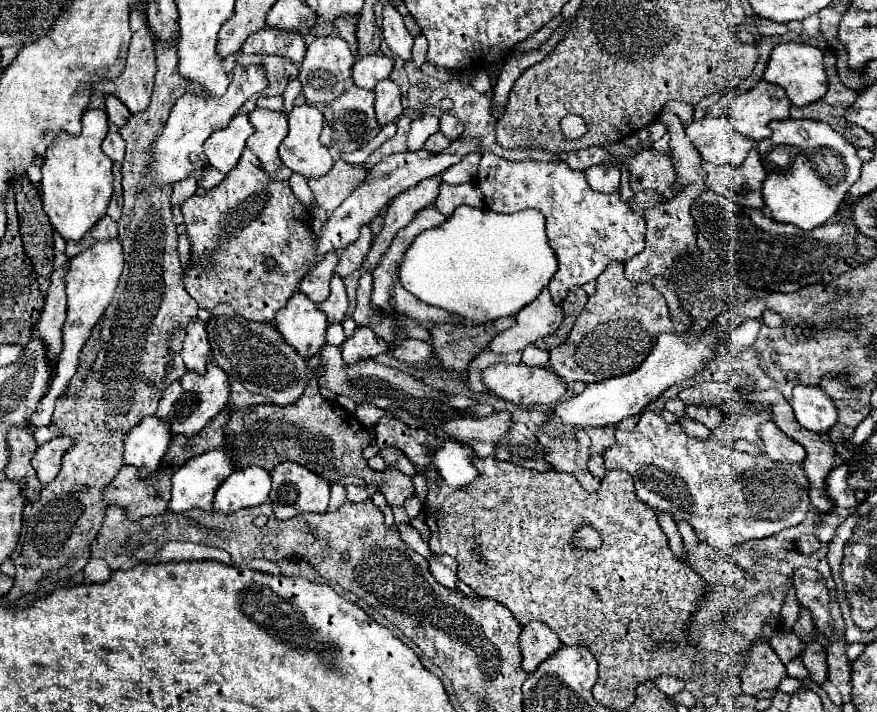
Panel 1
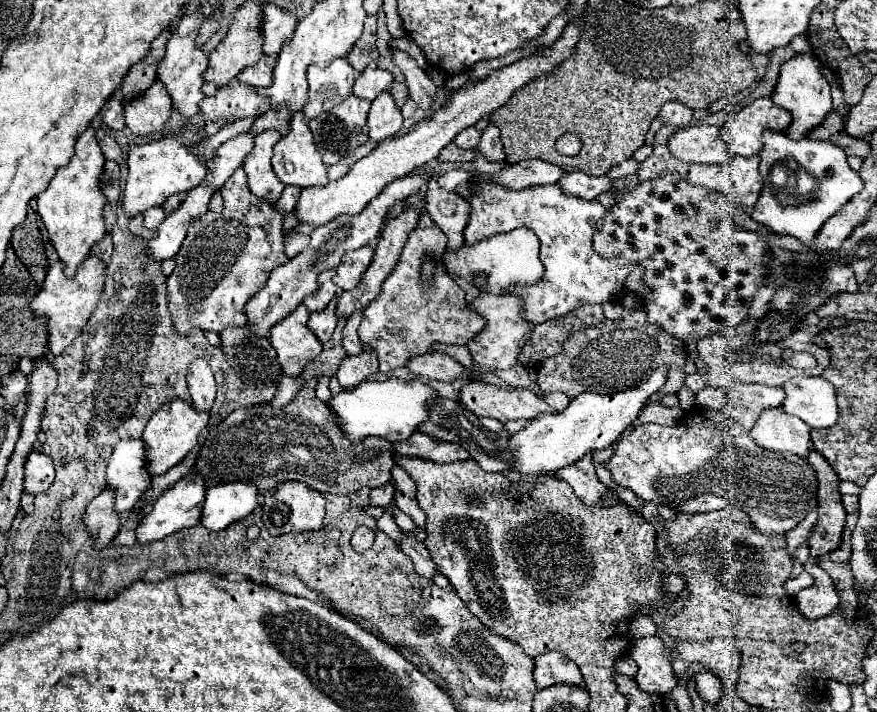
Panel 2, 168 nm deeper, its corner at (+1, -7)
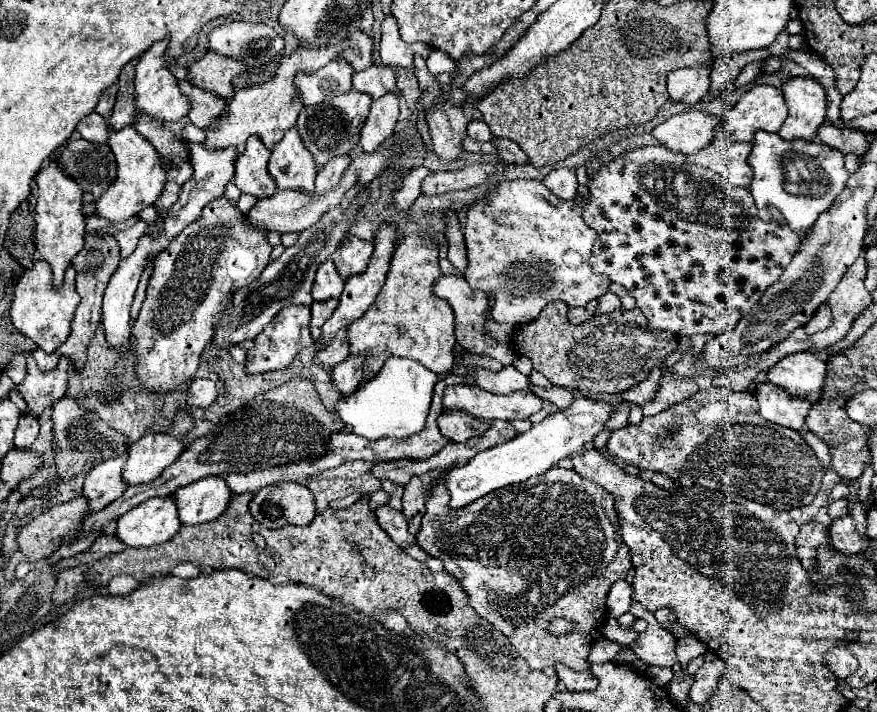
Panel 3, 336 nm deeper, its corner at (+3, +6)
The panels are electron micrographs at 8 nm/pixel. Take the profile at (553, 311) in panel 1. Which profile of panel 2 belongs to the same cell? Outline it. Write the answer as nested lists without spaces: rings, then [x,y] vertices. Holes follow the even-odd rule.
[[[480,293],[474,301],[468,303],[468,309],[472,309],[478,315],[486,317],[484,329],[474,339],[470,339],[470,343],[468,343],[468,349],[472,353],[472,359],[480,367],[486,367],[490,371],[500,371],[500,369],[514,367],[518,363],[516,357],[522,351],[522,341],[526,341],[526,333],[530,333],[530,329],[534,327],[534,325],[526,325],[522,321],[518,297],[514,297],[514,295]]]

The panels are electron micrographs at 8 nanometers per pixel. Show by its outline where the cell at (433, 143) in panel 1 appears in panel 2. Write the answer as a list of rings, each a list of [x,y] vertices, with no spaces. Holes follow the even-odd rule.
[[[454,143],[446,145],[446,149],[442,149],[442,153],[438,155],[438,161],[440,163],[462,163],[462,161],[474,161],[474,153],[472,151],[464,151],[464,149],[458,149]]]

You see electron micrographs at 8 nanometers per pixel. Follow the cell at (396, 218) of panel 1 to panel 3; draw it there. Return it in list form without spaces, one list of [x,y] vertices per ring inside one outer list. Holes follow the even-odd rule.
[[[382,224],[378,228],[378,234],[374,238],[374,254],[368,262],[368,268],[364,274],[356,274],[356,276],[350,276],[346,280],[346,286],[344,286],[344,292],[340,296],[340,302],[336,306],[336,310],[332,312],[332,316],[326,320],[324,328],[322,328],[322,344],[330,344],[330,340],[334,338],[334,334],[342,328],[342,326],[348,326],[352,324],[356,318],[360,318],[366,308],[370,304],[374,304],[376,300],[376,292],[380,292],[382,284],[384,284],[384,276],[388,274],[388,264],[392,262],[392,252],[396,250],[396,226],[394,224]]]

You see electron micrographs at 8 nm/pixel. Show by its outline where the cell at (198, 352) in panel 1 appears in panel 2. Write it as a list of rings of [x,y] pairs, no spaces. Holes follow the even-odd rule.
[[[196,359],[192,363],[190,377],[188,377],[188,389],[192,395],[194,409],[210,411],[216,399],[216,381],[214,381],[210,365],[204,359]]]

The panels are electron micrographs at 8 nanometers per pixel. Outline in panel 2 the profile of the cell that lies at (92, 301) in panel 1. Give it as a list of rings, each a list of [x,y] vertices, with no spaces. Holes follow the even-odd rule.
[[[88,257],[84,265],[78,267],[72,279],[68,279],[62,271],[64,269],[60,261],[56,263],[50,261],[42,289],[34,295],[34,299],[28,305],[34,317],[46,317],[48,321],[46,331],[48,331],[48,347],[52,355],[60,355],[78,337],[78,333],[82,333],[86,321],[90,319],[90,313],[94,311],[94,305],[98,305],[98,297],[102,295],[104,273],[106,273],[106,269],[102,269],[102,263],[96,257]]]

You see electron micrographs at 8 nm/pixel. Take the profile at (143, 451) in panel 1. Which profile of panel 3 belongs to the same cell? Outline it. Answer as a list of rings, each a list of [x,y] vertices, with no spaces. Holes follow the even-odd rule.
[[[128,454],[104,460],[86,474],[84,496],[90,502],[90,512],[102,510],[106,504],[114,502],[120,494],[124,494],[124,490],[128,488],[128,484],[124,484],[122,478],[124,460],[128,460]]]

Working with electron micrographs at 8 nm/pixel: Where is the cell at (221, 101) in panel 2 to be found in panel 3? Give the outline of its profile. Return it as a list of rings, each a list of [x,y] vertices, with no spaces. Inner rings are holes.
[[[180,80],[180,90],[182,94],[192,98],[192,108],[188,116],[198,128],[206,128],[208,122],[228,106],[228,100],[220,100],[220,96],[210,96],[210,92],[204,92],[204,88],[196,88],[186,80]]]

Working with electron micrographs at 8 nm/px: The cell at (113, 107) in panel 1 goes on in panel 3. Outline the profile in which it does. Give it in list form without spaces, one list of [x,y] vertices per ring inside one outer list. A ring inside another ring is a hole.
[[[116,84],[110,86],[110,88],[106,88],[106,90],[102,92],[100,102],[98,102],[98,106],[96,106],[96,112],[98,112],[100,116],[108,118],[108,116],[112,114],[112,108],[114,108],[114,102],[116,102],[116,92],[118,92],[118,86],[116,86]]]

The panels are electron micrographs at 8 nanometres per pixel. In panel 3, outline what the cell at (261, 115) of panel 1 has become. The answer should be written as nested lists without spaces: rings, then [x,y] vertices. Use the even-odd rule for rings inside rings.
[[[252,136],[246,144],[246,150],[236,160],[236,172],[234,172],[234,184],[240,188],[240,192],[252,194],[256,198],[268,198],[278,188],[274,180],[268,176],[268,158],[270,152]]]

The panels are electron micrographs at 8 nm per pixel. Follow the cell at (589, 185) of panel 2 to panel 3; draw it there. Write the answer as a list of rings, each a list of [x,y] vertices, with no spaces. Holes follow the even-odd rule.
[[[556,168],[542,182],[562,200],[570,200],[578,194],[578,178],[574,168]]]

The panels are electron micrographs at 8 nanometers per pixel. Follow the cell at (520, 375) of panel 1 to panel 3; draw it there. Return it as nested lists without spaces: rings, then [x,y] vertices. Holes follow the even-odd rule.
[[[456,384],[448,386],[442,400],[446,410],[464,410],[482,420],[516,420],[538,412],[544,400],[532,392],[512,392],[508,396],[492,396],[480,386]]]

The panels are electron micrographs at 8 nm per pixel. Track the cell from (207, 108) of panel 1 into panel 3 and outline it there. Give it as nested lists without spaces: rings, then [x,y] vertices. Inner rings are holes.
[[[132,126],[122,128],[118,132],[110,132],[108,144],[116,156],[118,172],[116,172],[116,182],[100,196],[100,200],[96,200],[96,212],[98,216],[104,216],[112,222],[126,222],[128,218],[136,216],[142,208],[158,200],[160,192],[164,190],[168,168],[172,168],[172,160],[152,150],[152,144],[146,138],[142,138]]]

